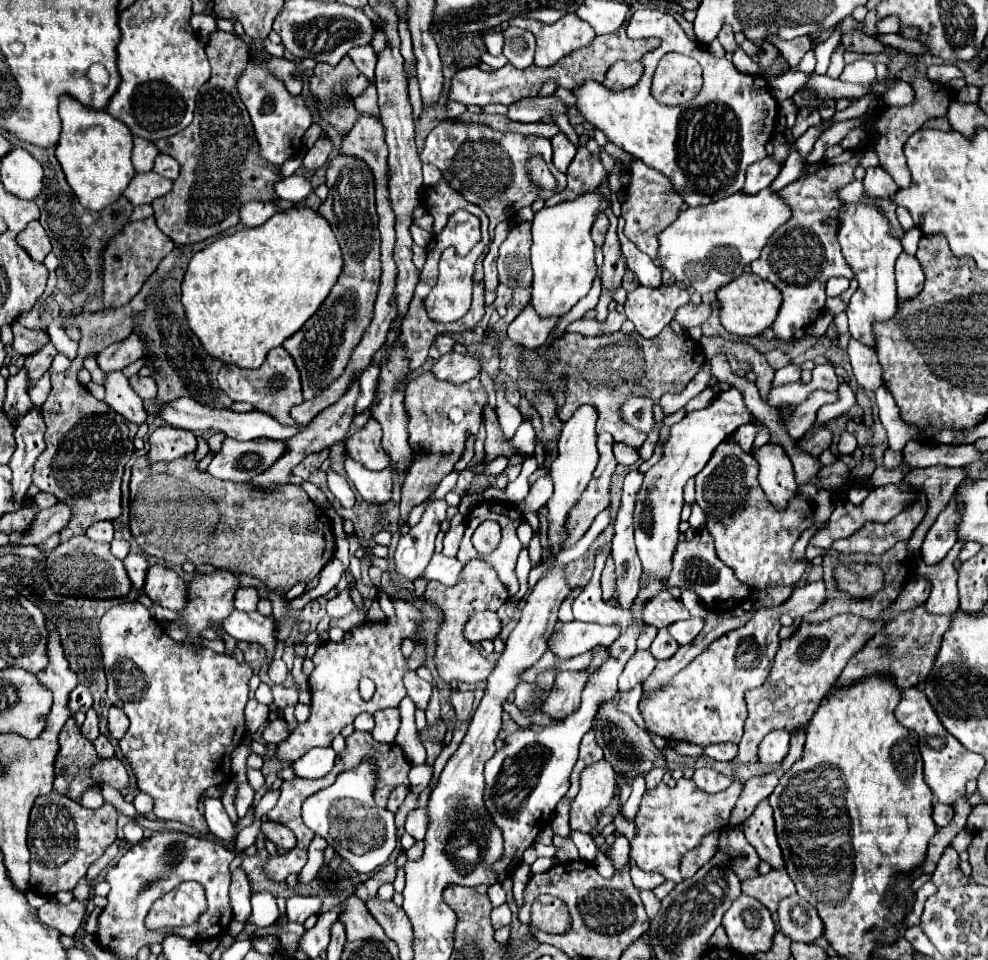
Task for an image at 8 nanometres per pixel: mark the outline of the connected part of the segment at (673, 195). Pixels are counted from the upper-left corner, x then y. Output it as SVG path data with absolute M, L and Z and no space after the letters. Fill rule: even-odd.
M639 159L633 161L631 183L627 187L627 201L623 203L623 219L625 219L623 233L629 237L629 241L633 241L637 245L637 249L647 253L657 267L661 267L661 263L657 261L657 245L659 245L657 235L679 217L681 203L683 203L681 195L673 189L673 185L669 183L667 177L663 177L659 171L647 167Z

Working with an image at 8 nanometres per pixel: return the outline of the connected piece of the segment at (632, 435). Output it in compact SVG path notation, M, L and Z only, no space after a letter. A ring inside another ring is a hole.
M667 325L657 337L645 339L637 331L625 335L623 331L615 331L611 335L599 335L599 337L583 337L579 333L565 333L561 341L553 343L553 349L557 353L557 361L549 367L547 359L539 361L533 357L531 351L525 353L525 365L531 367L531 375L537 377L539 373L545 373L545 383L551 387L551 381L559 375L567 375L567 393L565 393L565 405L559 411L559 419L567 421L569 415L579 405L593 405L597 411L597 433L611 433L617 443L627 443L633 449L639 449L643 441L647 439L645 433L639 429L633 429L629 423L621 419L621 405L625 403L625 397L629 393L637 395L649 395L651 399L657 399L663 393L679 393L687 387L687 383L697 375L697 371L705 365L707 357L701 349L701 345L691 339L683 339L675 335L675 331Z

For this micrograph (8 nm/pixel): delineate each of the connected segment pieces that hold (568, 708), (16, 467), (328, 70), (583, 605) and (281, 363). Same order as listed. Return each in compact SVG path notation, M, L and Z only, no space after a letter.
M583 669L559 673L555 687L553 687L551 695L547 697L547 701L543 703L541 711L547 713L549 717L557 717L557 719L563 719L569 713L573 713L573 709L579 707L579 699L581 699L585 681L587 681L587 673Z
M37 407L31 409L27 415L23 415L23 419L15 427L17 449L11 457L9 467L13 471L13 491L19 499L25 497L29 485L33 483L33 479L31 479L33 465L35 465L39 453L45 449L43 433L45 433L45 423L43 423L41 411Z
M345 55L337 67L329 67L325 63L317 63L315 73L311 77L311 95L317 99L319 119L335 125L339 131L349 131L357 121L357 111L353 107L353 97L361 95L371 81L353 65L353 61Z
M603 545L597 555L595 555L595 569L593 579L587 583L583 593L579 593L573 599L573 615L577 621L589 621L589 623L599 623L599 625L611 625L619 623L621 627L627 627L631 623L631 611L623 611L617 607L607 605L602 599L602 589L600 585L601 573L605 565L605 559L611 551L611 545Z
M283 347L271 349L269 357L265 359L265 365L261 365L261 369L241 369L241 367L233 367L233 365L223 365L219 371L219 387L233 401L247 401L257 411L269 413L275 419L279 419L281 423L285 423L289 419L291 407L295 407L303 401L299 371L297 371L291 355Z

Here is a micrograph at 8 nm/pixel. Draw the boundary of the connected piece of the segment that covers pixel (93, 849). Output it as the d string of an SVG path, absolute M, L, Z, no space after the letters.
M55 791L37 797L37 803L29 815L29 835L27 847L31 851L31 889L39 895L53 895L57 891L71 891L77 881L87 873L87 867L101 857L101 853L113 843L117 835L117 811L113 805L105 803L101 809L91 811L75 803L65 795L57 795Z

